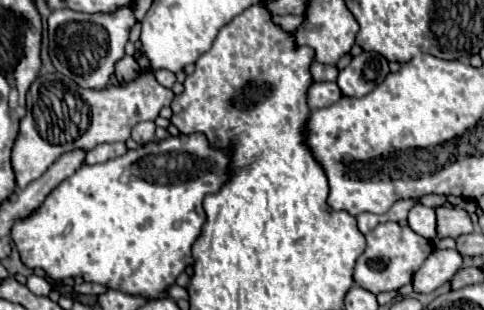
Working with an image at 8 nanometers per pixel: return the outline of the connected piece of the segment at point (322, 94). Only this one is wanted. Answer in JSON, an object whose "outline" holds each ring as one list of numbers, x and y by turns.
{"outline":[[313,83,309,87,309,107,323,109,337,103,343,97,337,83]]}

